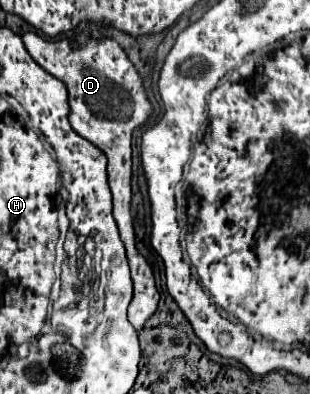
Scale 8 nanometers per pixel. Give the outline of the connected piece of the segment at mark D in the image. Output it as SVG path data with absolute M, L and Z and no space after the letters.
M88 29L88 45L82 49L72 49L68 39L44 39L32 31L22 35L28 53L34 61L46 69L50 75L58 77L68 89L68 105L70 105L70 125L72 129L94 143L108 157L108 185L114 201L114 219L120 229L120 237L126 245L132 281L134 281L134 297L128 307L128 321L136 331L142 331L146 321L154 315L160 293L154 285L152 267L138 253L134 241L134 217L130 211L132 203L132 151L130 139L132 131L148 121L152 115L152 103L148 101L144 83L134 63L128 59L124 49L110 37L98 35L96 29Z

